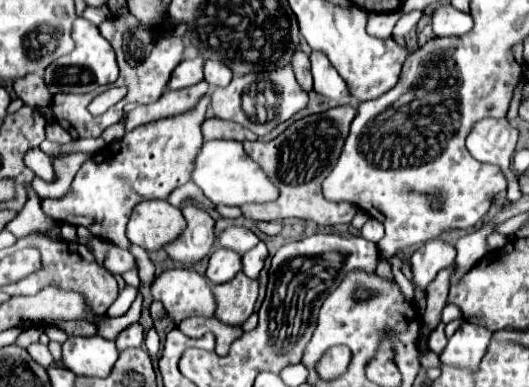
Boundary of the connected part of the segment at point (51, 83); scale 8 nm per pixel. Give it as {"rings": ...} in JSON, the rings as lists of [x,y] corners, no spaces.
{"rings":[[[78,17],[74,21],[74,31],[72,31],[72,39],[76,43],[76,49],[60,59],[56,59],[54,63],[50,63],[46,67],[44,73],[44,81],[46,87],[50,91],[50,95],[58,95],[58,93],[90,93],[102,85],[110,85],[118,79],[118,65],[116,65],[116,55],[114,49],[110,47],[110,43],[106,43],[106,39],[102,39],[98,27],[82,17]]]}

